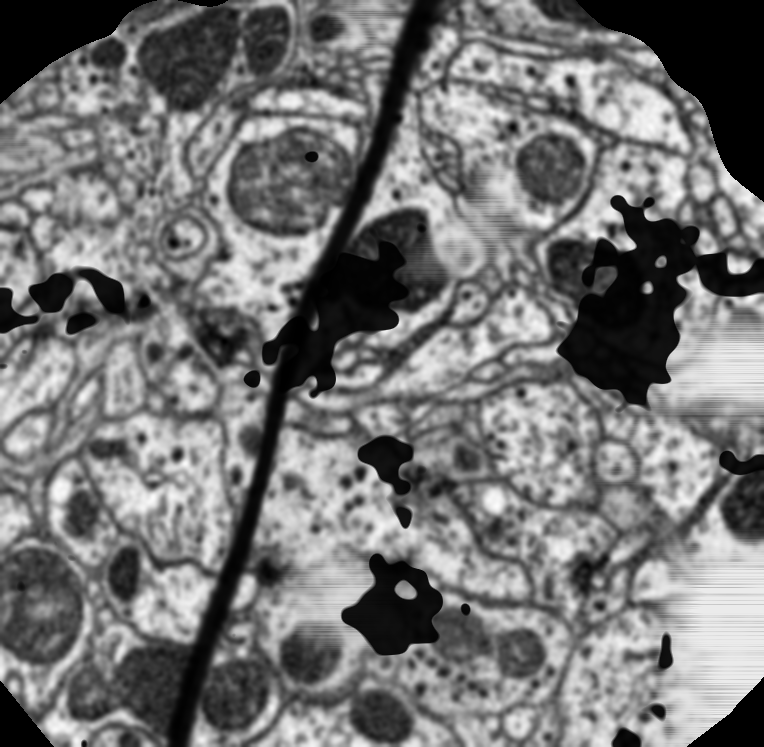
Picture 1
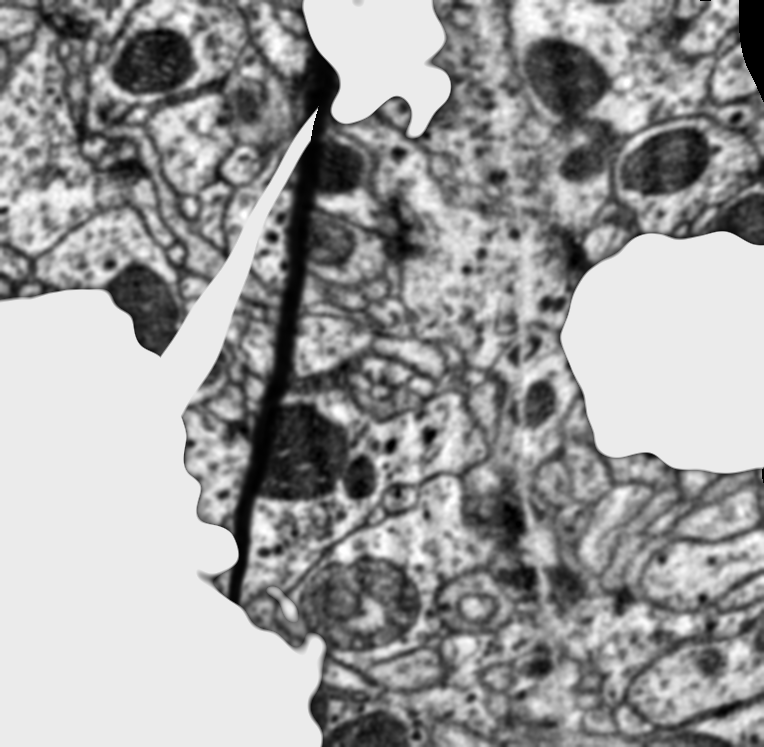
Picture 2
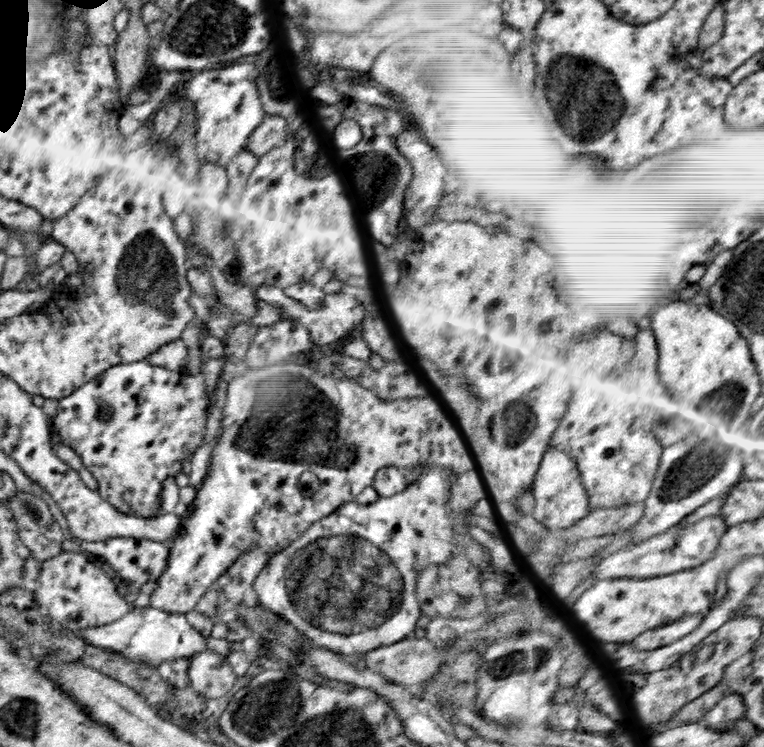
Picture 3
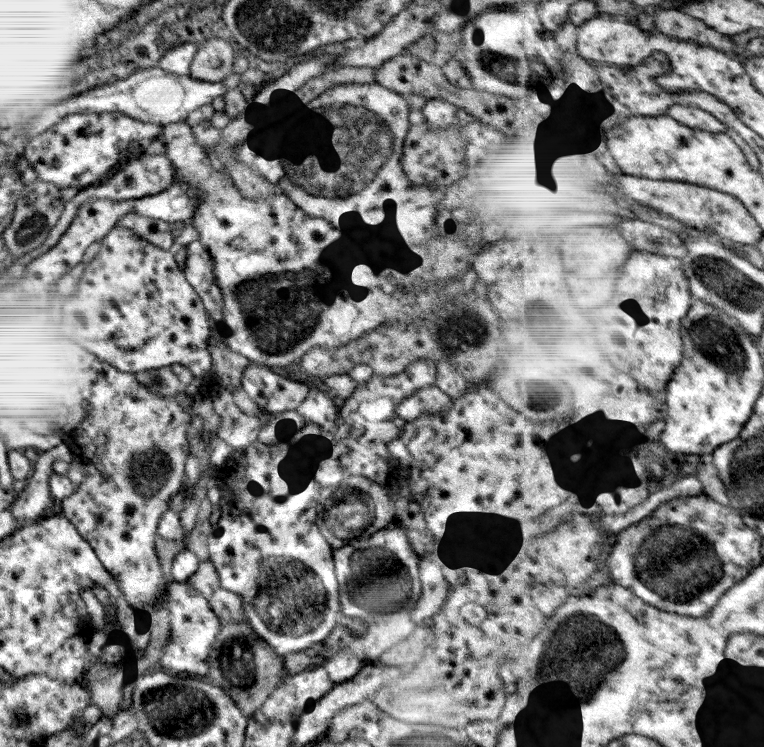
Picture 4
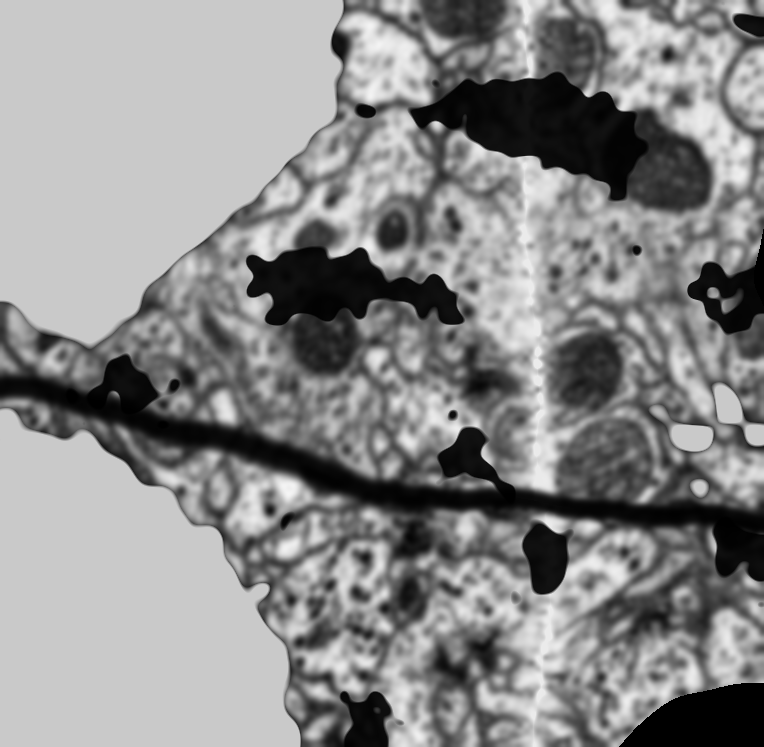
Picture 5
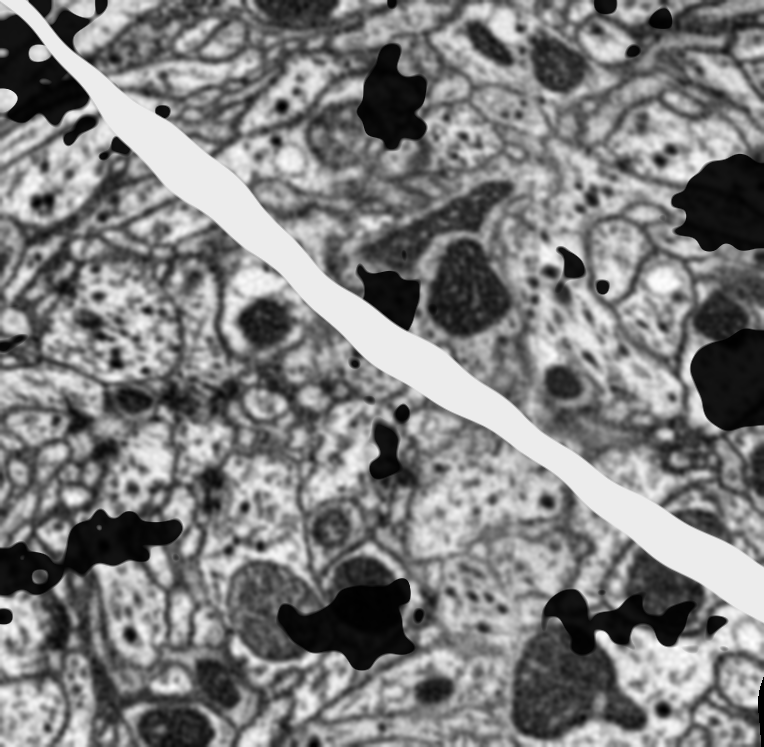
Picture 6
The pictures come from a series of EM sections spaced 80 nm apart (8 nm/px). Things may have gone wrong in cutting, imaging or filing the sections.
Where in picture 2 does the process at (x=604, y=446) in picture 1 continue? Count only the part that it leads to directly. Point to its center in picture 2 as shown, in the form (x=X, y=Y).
(x=244, y=162)

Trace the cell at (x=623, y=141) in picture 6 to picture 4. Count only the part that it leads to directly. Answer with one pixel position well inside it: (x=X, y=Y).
(x=654, y=147)

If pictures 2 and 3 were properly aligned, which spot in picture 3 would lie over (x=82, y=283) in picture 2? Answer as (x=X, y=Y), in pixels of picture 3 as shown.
(x=95, y=249)

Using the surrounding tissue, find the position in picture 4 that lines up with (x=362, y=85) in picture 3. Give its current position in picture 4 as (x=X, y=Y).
(x=370, y=676)

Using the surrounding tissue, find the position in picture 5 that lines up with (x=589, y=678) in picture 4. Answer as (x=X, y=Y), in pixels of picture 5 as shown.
(x=672, y=147)

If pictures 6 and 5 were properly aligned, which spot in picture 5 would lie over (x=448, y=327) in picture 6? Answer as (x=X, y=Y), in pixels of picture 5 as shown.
(x=351, y=359)

